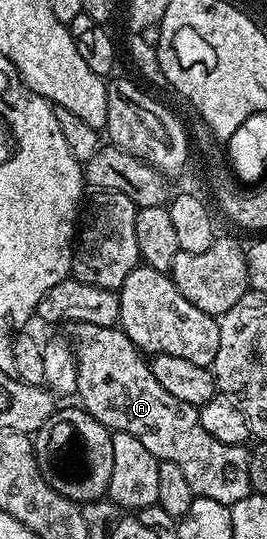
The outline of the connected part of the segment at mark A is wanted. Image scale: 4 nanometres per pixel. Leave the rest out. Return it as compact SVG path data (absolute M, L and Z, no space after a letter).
M76 323L69 331L68 338L74 348L78 366L77 398L89 415L109 427L111 432L132 433L132 437L138 438L148 448L148 453L155 455L159 461L172 461L172 465L180 465L188 485L192 485L197 497L208 497L212 501L233 505L251 495L248 477L250 451L242 445L228 445L224 441L216 441L216 437L212 437L212 433L208 433L208 429L200 425L198 408L180 401L180 397L172 397L172 393L167 393L161 387L160 381L152 377L147 356L138 350L137 345L121 329L117 326L101 327Z

